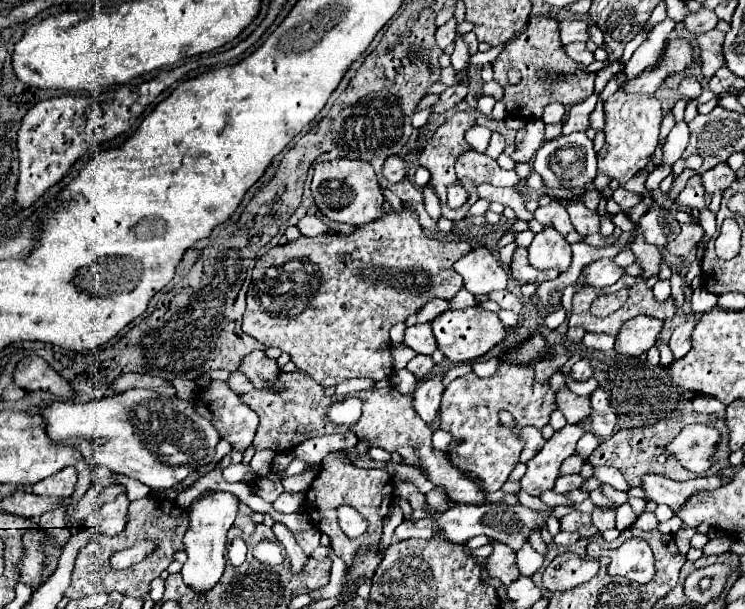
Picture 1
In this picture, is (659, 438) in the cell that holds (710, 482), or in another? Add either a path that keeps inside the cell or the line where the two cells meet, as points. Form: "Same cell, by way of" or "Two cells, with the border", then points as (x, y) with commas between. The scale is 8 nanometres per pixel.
Two cells, with the border (640, 487), (641, 478), (645, 474), (663, 475), (679, 482), (689, 481), (690, 479), (698, 478), (700, 475)

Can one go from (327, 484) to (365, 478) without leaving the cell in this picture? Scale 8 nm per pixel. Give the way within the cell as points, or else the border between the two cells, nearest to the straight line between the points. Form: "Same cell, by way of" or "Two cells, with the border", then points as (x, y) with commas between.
Same cell, by way of (346, 482)

